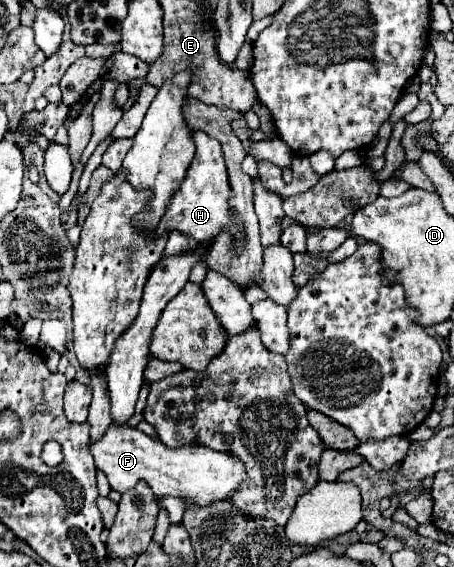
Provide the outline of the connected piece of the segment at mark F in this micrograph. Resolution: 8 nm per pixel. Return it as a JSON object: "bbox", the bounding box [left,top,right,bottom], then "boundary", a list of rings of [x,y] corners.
{"bbox":[90,425,246,505],"boundary":[[[110,425],[106,435],[90,445],[96,467],[106,473],[110,487],[118,493],[126,493],[140,479],[148,483],[156,499],[172,495],[180,499],[192,499],[198,505],[226,499],[246,479],[246,471],[240,459],[230,453],[218,453],[202,445],[184,445],[168,449],[164,443],[150,439],[142,431],[128,425]]]}

